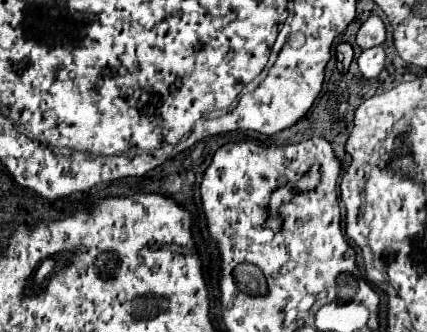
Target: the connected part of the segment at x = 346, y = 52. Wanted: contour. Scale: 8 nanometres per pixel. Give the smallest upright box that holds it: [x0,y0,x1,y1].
[335,43,353,73]

